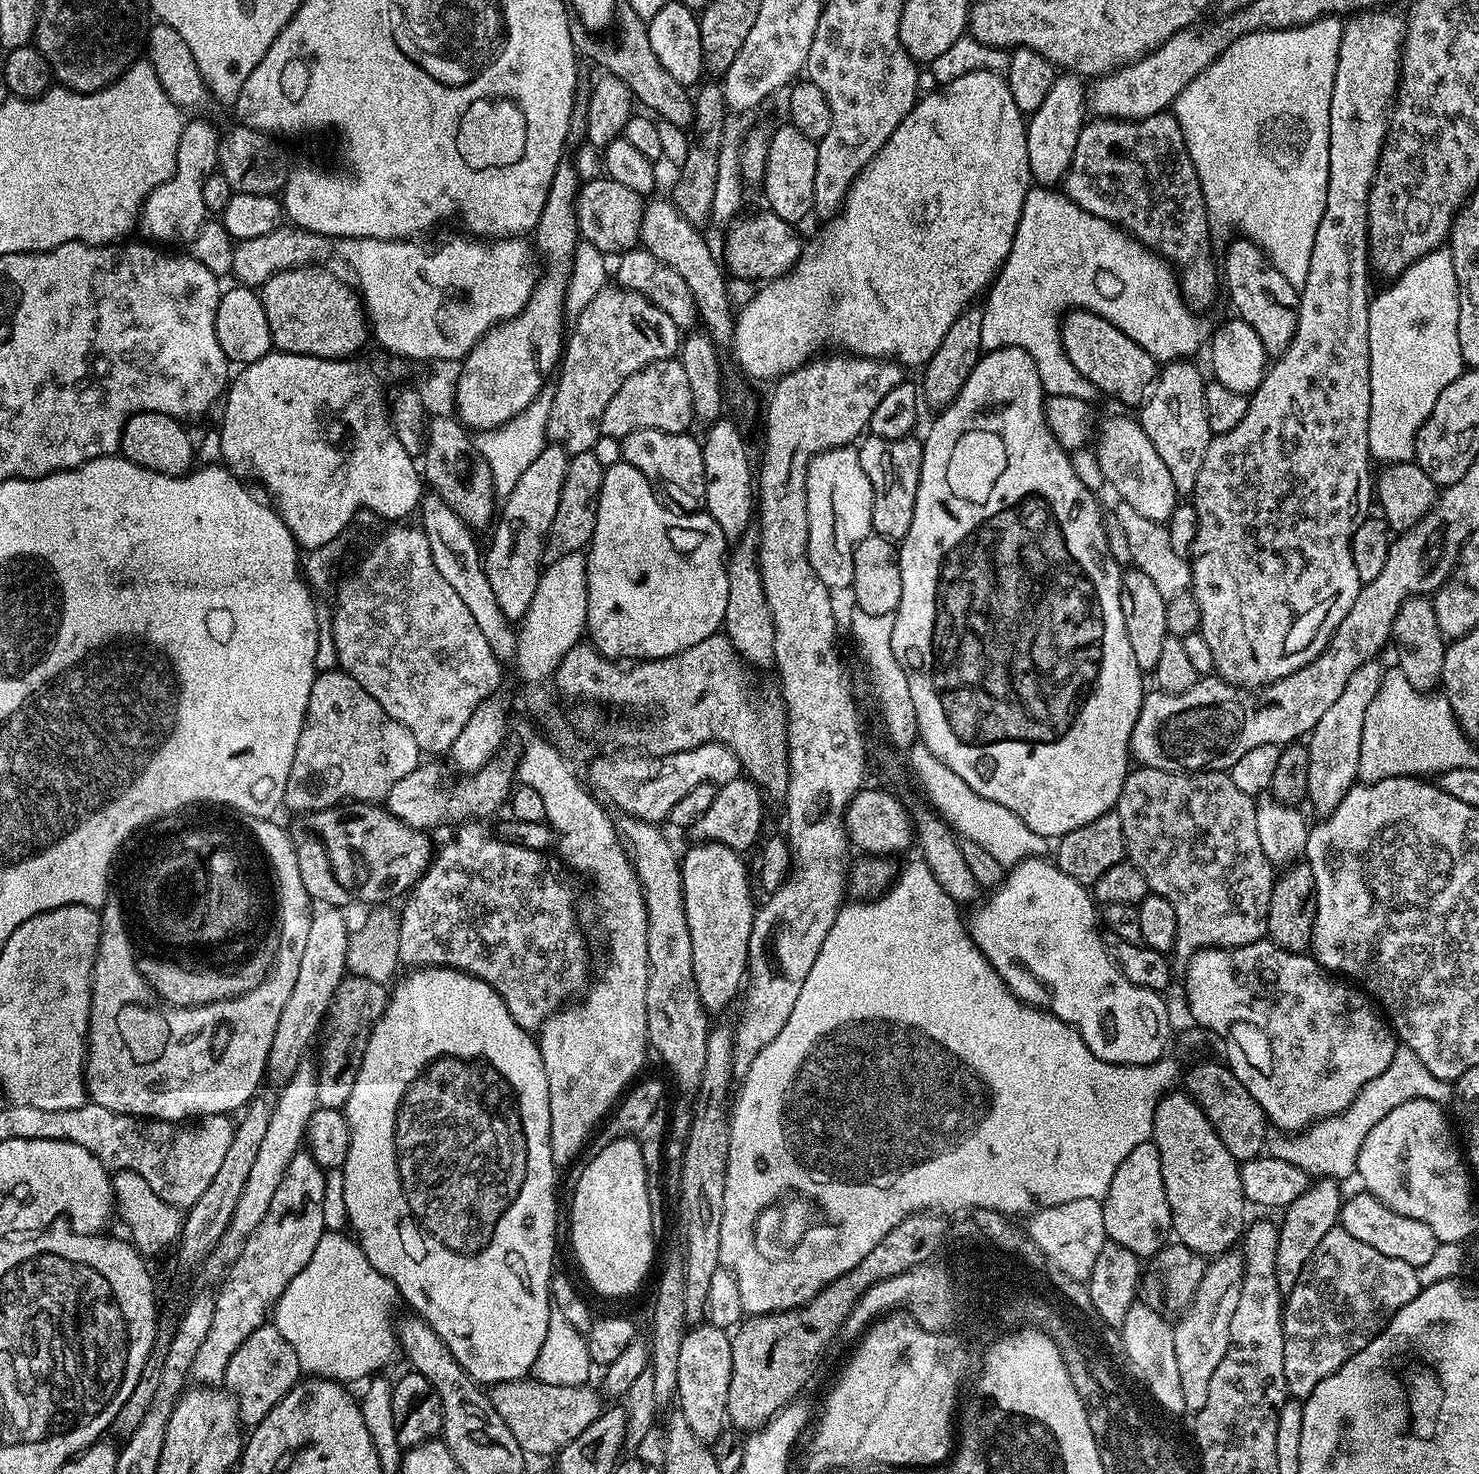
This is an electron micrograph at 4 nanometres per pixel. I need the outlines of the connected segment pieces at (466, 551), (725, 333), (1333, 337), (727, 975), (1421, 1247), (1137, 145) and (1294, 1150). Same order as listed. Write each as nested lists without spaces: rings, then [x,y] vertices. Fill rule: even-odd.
[[[434,491],[421,495],[418,505],[419,527],[426,534],[430,542],[430,552],[434,554],[434,564],[438,566],[438,574],[450,582],[450,587],[457,592],[458,598],[466,602],[466,610],[474,614],[474,622],[478,622],[478,630],[486,634],[486,642],[490,642],[490,650],[494,650],[494,658],[501,662],[512,662],[516,658],[516,634],[517,629],[513,627],[502,614],[498,602],[494,599],[494,590],[490,590],[490,582],[484,573],[484,561],[482,559],[482,548],[476,545],[473,529],[465,524],[464,519]]]
[[[649,199],[644,205],[642,214],[642,226],[640,227],[640,244],[654,258],[666,262],[690,286],[690,294],[696,303],[698,320],[712,338],[713,344],[717,346],[728,346],[732,343],[732,331],[736,329],[734,319],[734,308],[728,298],[728,288],[724,282],[725,271],[722,269],[718,257],[710,254],[710,246],[706,246],[704,232],[686,218],[676,209],[671,199],[664,200]]]
[[[1361,10],[1355,13],[1355,15],[1349,19],[1352,21],[1347,21],[1347,23],[1344,24],[1344,33],[1340,39],[1338,66],[1334,74],[1334,90],[1330,98],[1330,178],[1328,179],[1328,189],[1326,190],[1326,210],[1322,210],[1322,222],[1318,222],[1318,234],[1314,234],[1314,250],[1310,254],[1310,270],[1306,270],[1306,282],[1303,288],[1299,289],[1300,313],[1298,314],[1298,326],[1294,330],[1292,345],[1289,346],[1279,358],[1271,361],[1270,367],[1264,373],[1262,382],[1257,386],[1256,391],[1248,396],[1248,409],[1242,418],[1242,422],[1238,422],[1238,426],[1234,426],[1234,430],[1226,430],[1225,432],[1213,435],[1212,441],[1208,443],[1206,458],[1202,458],[1202,470],[1198,470],[1198,482],[1190,494],[1190,503],[1198,510],[1198,534],[1194,538],[1194,546],[1190,553],[1190,563],[1192,566],[1192,586],[1190,591],[1198,602],[1198,610],[1200,611],[1199,634],[1205,640],[1207,646],[1210,646],[1210,651],[1213,654],[1215,675],[1226,682],[1237,684],[1239,688],[1259,690],[1263,688],[1265,684],[1272,684],[1276,680],[1286,678],[1290,674],[1294,674],[1294,670],[1302,670],[1307,664],[1314,662],[1314,658],[1318,658],[1318,654],[1322,652],[1330,642],[1330,638],[1334,634],[1334,630],[1342,622],[1342,618],[1346,618],[1346,614],[1350,614],[1350,606],[1354,606],[1354,598],[1358,598],[1358,594],[1362,587],[1360,579],[1358,578],[1358,570],[1354,570],[1354,558],[1350,558],[1350,542],[1354,538],[1354,530],[1358,530],[1358,526],[1362,526],[1362,522],[1368,519],[1374,508],[1374,468],[1372,472],[1371,466],[1373,467],[1373,465],[1370,463],[1370,457],[1368,455],[1368,423],[1370,422],[1370,322],[1368,321],[1370,315],[1370,304],[1368,308],[1368,272],[1370,276],[1370,261],[1368,258],[1368,195],[1372,189],[1372,182],[1374,180],[1374,174],[1376,173],[1376,167],[1380,161],[1380,155],[1382,154],[1384,139],[1388,133],[1390,109],[1394,103],[1396,87],[1400,84],[1400,54],[1404,47],[1404,29],[1406,27],[1406,20],[1403,15],[1400,15],[1400,17],[1395,16],[1392,12],[1380,11],[1381,10]]]
[[[696,842],[691,845],[693,848],[688,853],[683,853],[680,866],[680,881],[684,887],[684,909],[686,910],[686,922],[690,926],[690,946],[694,954],[694,982],[698,986],[698,998],[702,1002],[705,1012],[715,1014],[715,1012],[724,1012],[732,1004],[732,999],[739,997],[742,992],[742,985],[746,980],[748,971],[748,947],[750,946],[750,930],[756,917],[756,908],[752,904],[752,884],[748,881],[748,868],[744,865],[745,857],[736,852],[730,846],[721,844],[709,844],[707,842]]]
[[[1360,1190],[1357,1196],[1352,1196],[1349,1200],[1347,1197],[1341,1203],[1338,1224],[1346,1230],[1346,1234],[1366,1242],[1366,1246],[1374,1246],[1374,1250],[1378,1250],[1378,1254],[1386,1254],[1386,1258],[1398,1258],[1398,1262],[1406,1262],[1415,1268],[1426,1266],[1426,1262],[1434,1258],[1438,1243],[1434,1238],[1434,1230],[1430,1230],[1426,1222],[1418,1222],[1390,1210],[1367,1190]]]
[[[1163,112],[1144,120],[1094,118],[1080,131],[1074,158],[1062,181],[1063,195],[1095,217],[1119,224],[1178,270],[1186,305],[1203,312],[1220,291],[1220,272],[1210,242],[1211,221],[1176,117]]]
[[[1403,1046],[1397,1047],[1394,1058],[1386,1070],[1378,1078],[1366,1082],[1362,1090],[1350,1102],[1346,1110],[1336,1116],[1327,1116],[1311,1124],[1303,1134],[1272,1134],[1266,1141],[1267,1151],[1274,1158],[1282,1158],[1282,1162],[1290,1162],[1290,1166],[1298,1166],[1312,1178],[1327,1178],[1337,1182],[1353,1179],[1358,1166],[1358,1150],[1362,1150],[1362,1142],[1366,1142],[1366,1134],[1395,1110],[1402,1102],[1410,1102],[1414,1098],[1429,1100],[1441,1106],[1447,1105],[1452,1098],[1453,1085],[1442,1078],[1434,1078],[1430,1070],[1414,1054],[1414,1050]]]

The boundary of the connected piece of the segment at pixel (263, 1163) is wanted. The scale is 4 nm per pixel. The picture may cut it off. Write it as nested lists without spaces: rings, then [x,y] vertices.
[[[305,1058],[298,1066],[298,1070],[294,1070],[294,1078],[290,1078],[287,1084],[279,1089],[280,1098],[278,1096],[273,1103],[270,1123],[266,1134],[262,1137],[256,1161],[250,1175],[246,1177],[246,1186],[242,1186],[242,1198],[238,1198],[238,1206],[234,1210],[230,1226],[220,1239],[220,1248],[228,1258],[237,1256],[246,1238],[254,1234],[254,1229],[257,1228],[258,1222],[262,1222],[266,1210],[270,1210],[274,1190],[282,1186],[282,1178],[286,1174],[286,1166],[290,1166],[290,1158],[294,1158],[294,1154],[301,1151],[305,1143],[308,1122],[318,1107],[316,1069],[317,1065],[313,1061],[311,1064],[311,1059]]]

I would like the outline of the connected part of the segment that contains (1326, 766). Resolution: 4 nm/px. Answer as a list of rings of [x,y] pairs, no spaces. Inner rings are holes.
[[[1379,659],[1366,662],[1350,674],[1350,679],[1346,681],[1346,686],[1342,690],[1342,695],[1326,709],[1326,714],[1318,718],[1318,722],[1312,727],[1312,731],[1306,740],[1306,747],[1310,754],[1310,786],[1308,787],[1307,803],[1312,804],[1312,808],[1317,812],[1317,817],[1329,816],[1336,809],[1338,802],[1346,798],[1346,794],[1352,789],[1353,784],[1358,780],[1358,754],[1362,750],[1362,726],[1366,718],[1366,709],[1370,707],[1370,702],[1374,702],[1374,694],[1384,681],[1386,671],[1385,665],[1380,665]]]

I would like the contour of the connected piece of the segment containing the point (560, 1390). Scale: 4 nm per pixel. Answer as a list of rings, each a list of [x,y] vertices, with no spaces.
[[[525,1378],[491,1385],[490,1399],[502,1422],[506,1422],[514,1438],[518,1438],[518,1446],[525,1454],[532,1455],[533,1452],[536,1456],[551,1457],[574,1442],[590,1422],[599,1418],[602,1403],[601,1393],[597,1392],[588,1384],[554,1386],[535,1378]]]

